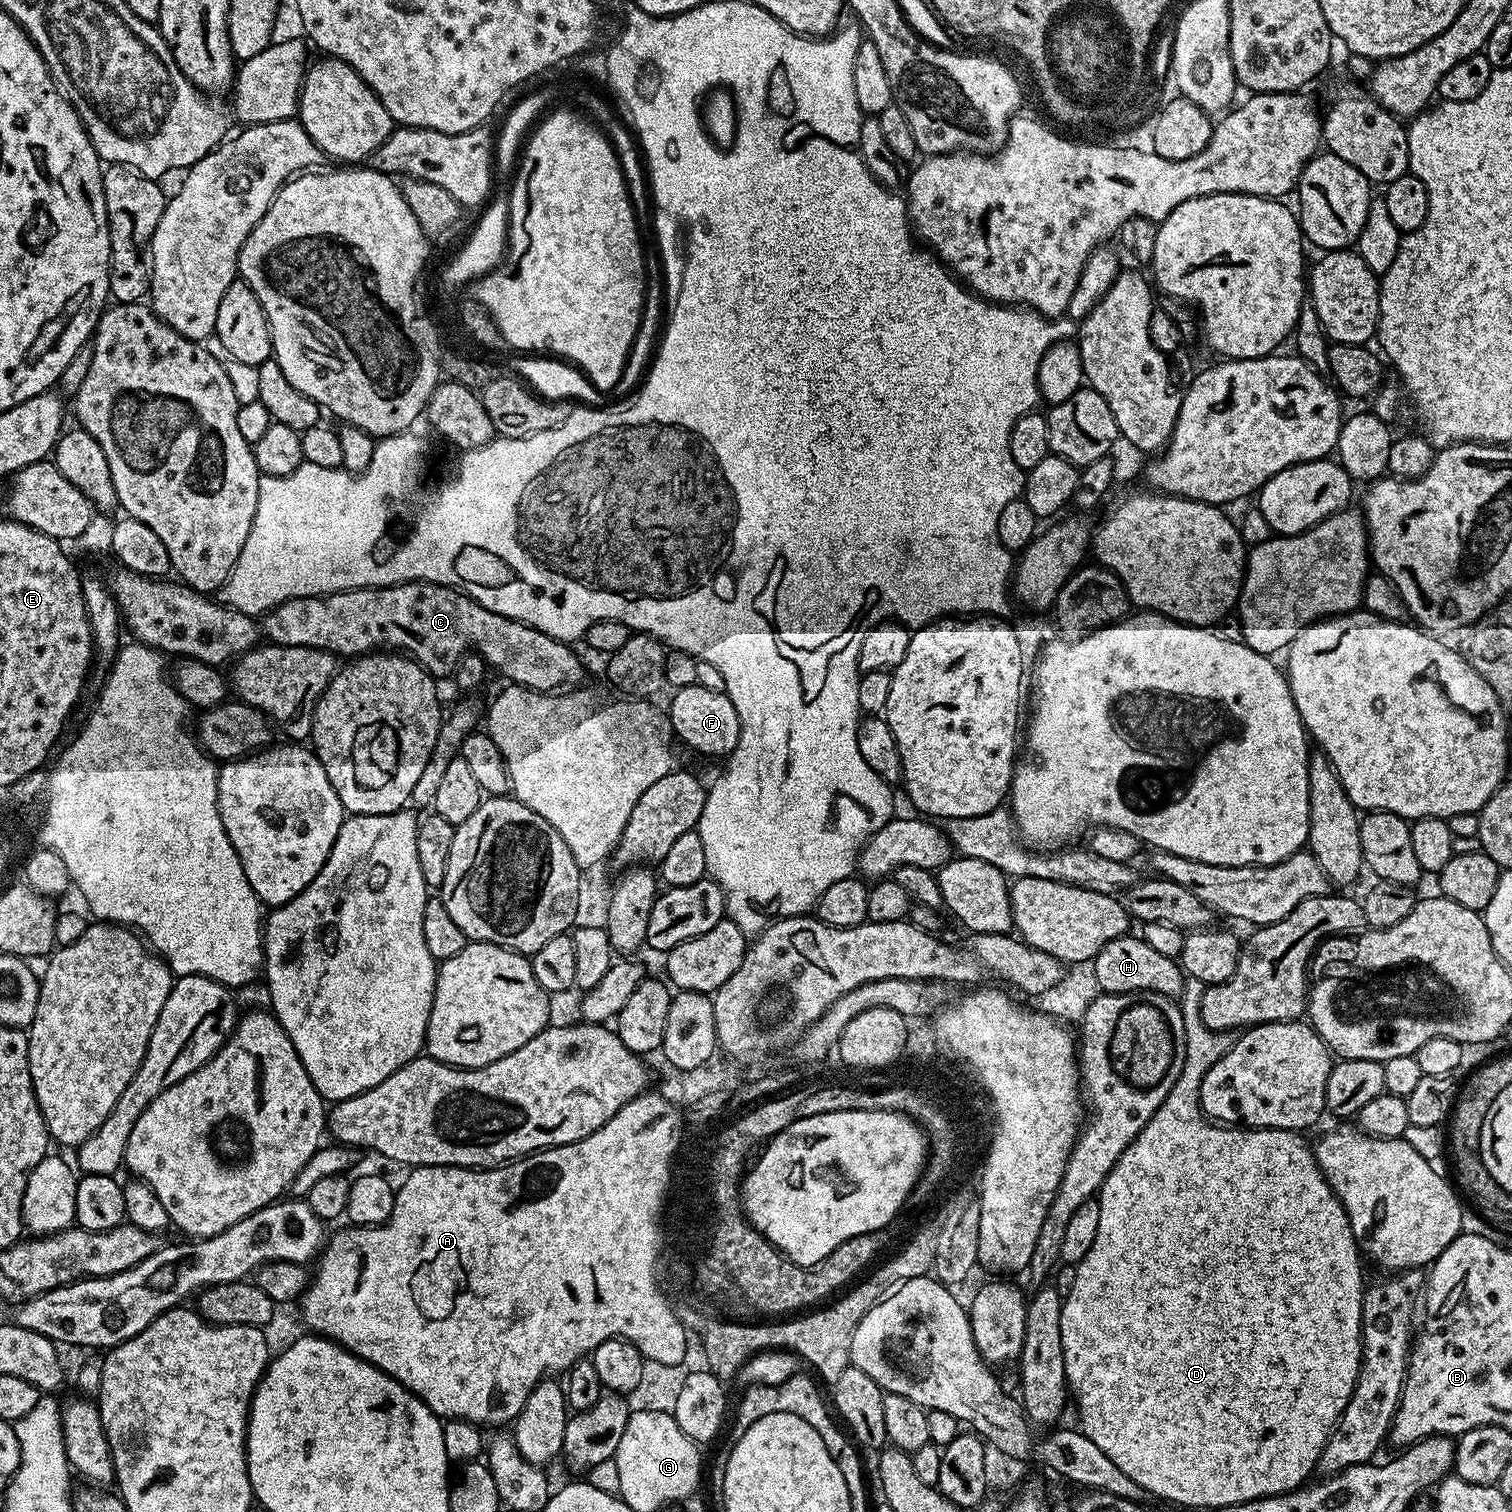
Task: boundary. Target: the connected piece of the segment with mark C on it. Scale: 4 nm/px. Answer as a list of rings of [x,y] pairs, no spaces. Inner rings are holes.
[[[422,580],[391,584],[389,588],[351,588],[348,592],[331,592],[329,596],[296,596],[264,613],[262,632],[271,643],[326,650],[337,658],[355,658],[377,650],[395,650],[415,660],[436,678],[451,677],[456,671],[456,663],[473,652],[484,659],[489,669],[497,668],[505,676],[505,681],[521,684],[533,692],[564,690],[579,685],[584,676],[579,658],[568,649],[571,647],[565,641],[550,638],[529,624],[494,614],[494,610],[486,610],[486,606],[470,599],[465,592],[441,584],[425,584]]]

